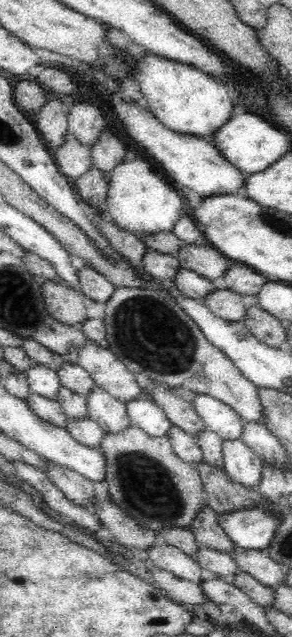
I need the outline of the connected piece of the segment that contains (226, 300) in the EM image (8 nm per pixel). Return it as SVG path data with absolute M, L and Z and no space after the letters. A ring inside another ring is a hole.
M227 289L211 291L207 298L201 300L213 315L225 321L243 322L245 313L251 305L255 305L258 299L253 296L243 296Z

